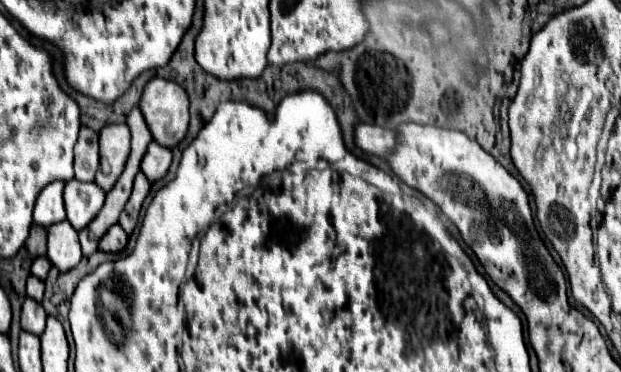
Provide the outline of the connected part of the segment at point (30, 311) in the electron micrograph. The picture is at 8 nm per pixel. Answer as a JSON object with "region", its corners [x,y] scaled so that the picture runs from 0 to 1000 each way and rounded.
{"region":[[[42,804],[35,820],[35,852],[32,852],[35,884],[55,901],[64,901],[71,890],[71,868],[74,868],[74,836],[64,815],[58,815],[55,804]]]}

